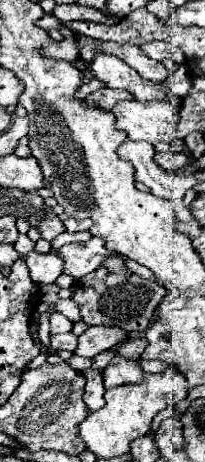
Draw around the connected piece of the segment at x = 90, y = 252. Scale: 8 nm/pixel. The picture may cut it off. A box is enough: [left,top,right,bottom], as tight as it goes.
[58,238,112,278]

